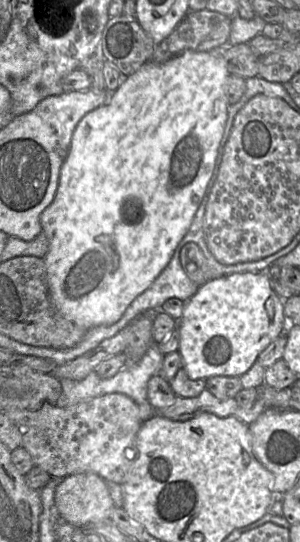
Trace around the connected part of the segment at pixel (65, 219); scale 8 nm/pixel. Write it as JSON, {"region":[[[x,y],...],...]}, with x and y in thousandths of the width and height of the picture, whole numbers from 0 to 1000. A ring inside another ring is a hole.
{"region":[[[737,90],[697,96],[627,92],[537,118],[493,113],[450,135],[413,144],[380,170],[363,170],[367,177],[350,192],[290,208],[260,225],[240,249],[227,286],[200,314],[183,363],[140,391],[133,411],[163,445],[163,463],[143,478],[173,561],[207,583],[277,609],[387,596],[430,563],[493,533],[550,496],[590,452],[623,432],[710,321],[747,247],[763,199],[753,179],[753,148],[763,138]]]}

